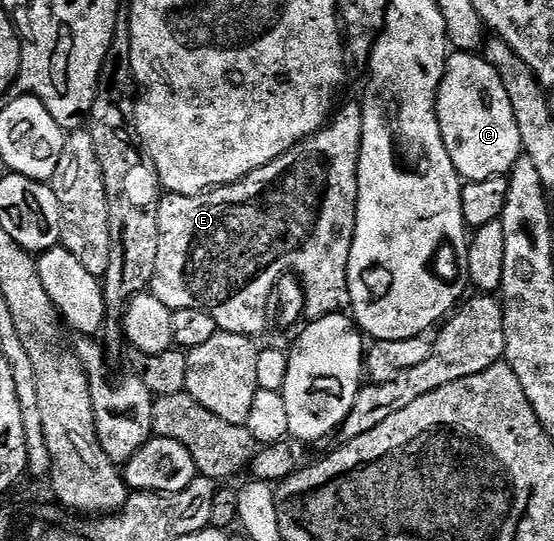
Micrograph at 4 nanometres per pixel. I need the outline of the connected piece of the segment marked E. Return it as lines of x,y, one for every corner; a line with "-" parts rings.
344,104
321,132
306,137
292,151
268,162
268,166
260,166
260,170
252,170
242,180
211,188
198,196
175,192
163,195
158,211
156,274
149,291
164,306
171,310
205,310
216,318
221,331
258,338
266,328
278,279
293,273
306,292
307,321
349,309
348,258
356,234
362,105

